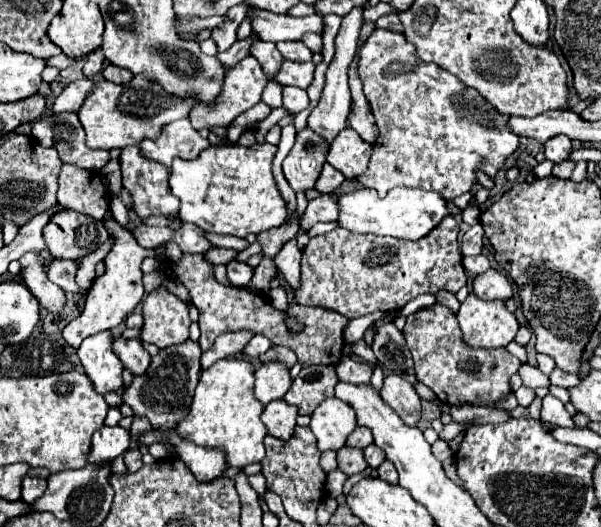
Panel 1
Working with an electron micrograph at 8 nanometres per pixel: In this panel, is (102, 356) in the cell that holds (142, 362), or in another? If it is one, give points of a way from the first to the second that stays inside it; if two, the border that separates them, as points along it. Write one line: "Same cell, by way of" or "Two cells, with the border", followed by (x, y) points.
Two cells, with the border (113, 336), (112, 351), (123, 361), (123, 364), (126, 367)

